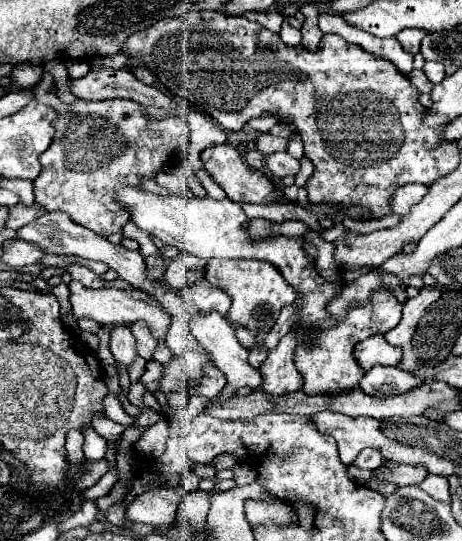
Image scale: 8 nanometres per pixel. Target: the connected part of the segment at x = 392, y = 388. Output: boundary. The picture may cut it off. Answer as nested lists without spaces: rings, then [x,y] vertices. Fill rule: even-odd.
[[[374,366],[360,380],[360,388],[362,388],[362,392],[366,392],[370,396],[392,396],[392,394],[398,396],[402,392],[410,392],[420,382],[422,382],[420,378],[416,378],[408,372],[402,372],[398,368]]]

